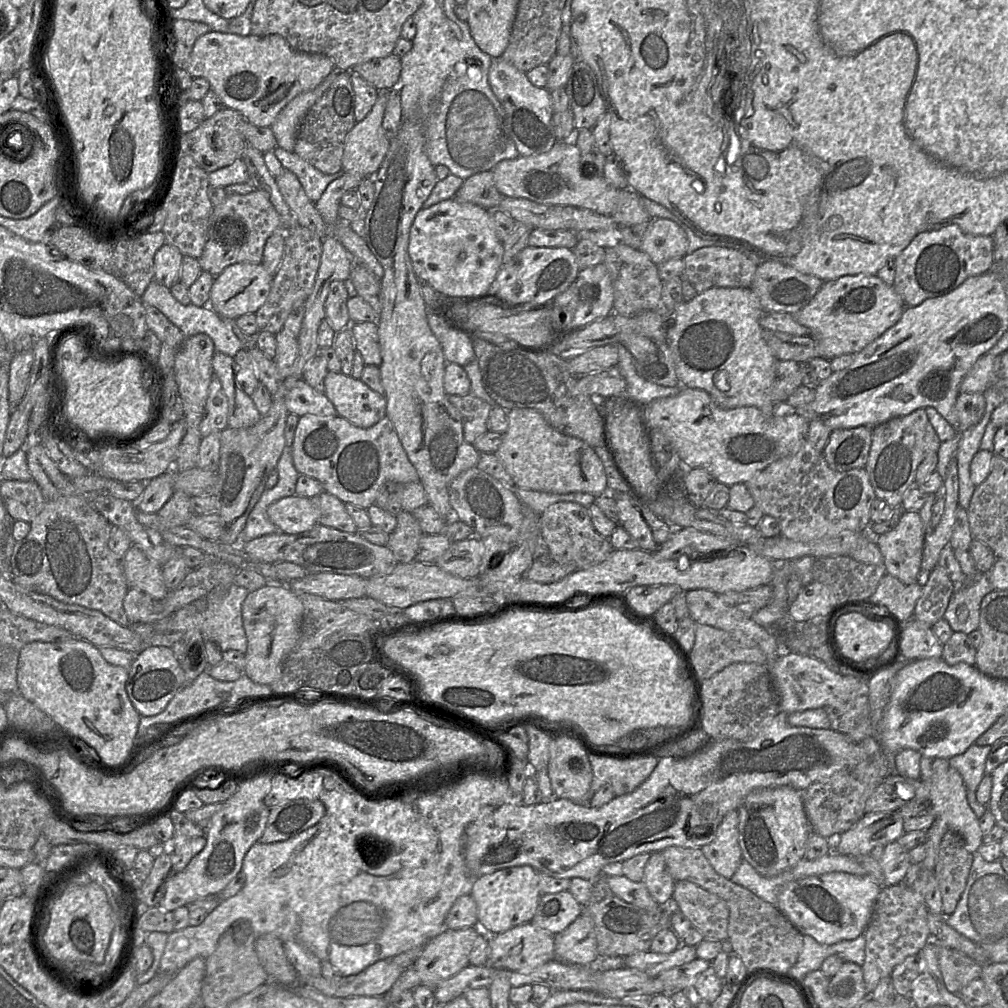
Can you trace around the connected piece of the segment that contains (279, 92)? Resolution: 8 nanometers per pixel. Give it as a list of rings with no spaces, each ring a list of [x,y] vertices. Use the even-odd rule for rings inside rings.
[[[209,31],[198,37],[186,62],[186,71],[193,78],[206,78],[211,90],[218,95],[225,107],[236,110],[248,122],[259,127],[271,126],[279,112],[293,98],[315,88],[334,68],[333,60],[326,55],[297,51],[277,34],[241,36],[217,31]]]

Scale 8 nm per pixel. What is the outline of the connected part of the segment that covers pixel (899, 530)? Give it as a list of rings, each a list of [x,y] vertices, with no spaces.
[[[906,511],[894,529],[875,537],[886,573],[905,584],[922,581],[925,528],[918,511]]]

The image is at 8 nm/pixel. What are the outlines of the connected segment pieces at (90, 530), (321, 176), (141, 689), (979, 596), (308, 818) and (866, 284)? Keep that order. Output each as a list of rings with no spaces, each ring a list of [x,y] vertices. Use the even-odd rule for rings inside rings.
[[[86,495],[48,500],[30,527],[28,535],[15,542],[10,556],[11,578],[17,587],[99,611],[123,627],[130,626],[123,608],[130,588],[122,559],[109,547],[114,526],[92,507]]]
[[[276,147],[274,154],[285,169],[290,170],[297,176],[306,195],[313,203],[320,199],[332,181],[345,173],[341,169],[335,174],[325,174],[294,152],[289,152],[281,147]]]
[[[144,646],[129,667],[126,692],[140,716],[155,716],[163,712],[172,698],[185,686],[185,676],[170,648]]]
[[[978,573],[973,578],[970,583],[955,590],[944,613],[943,618],[949,623],[953,632],[968,635],[978,630],[981,601],[988,593],[994,590],[987,575]],[[960,605],[965,605],[968,608],[969,615],[966,621],[959,621],[957,618],[957,608]]]
[[[295,799],[269,808],[269,817],[260,839],[262,844],[286,841],[316,825],[325,815],[319,800]]]
[[[857,274],[825,281],[809,304],[791,315],[798,323],[809,330],[810,336],[816,341],[821,356],[831,360],[843,354],[860,352],[869,343],[895,325],[900,320],[905,308],[905,303],[893,286],[886,284],[876,275]]]

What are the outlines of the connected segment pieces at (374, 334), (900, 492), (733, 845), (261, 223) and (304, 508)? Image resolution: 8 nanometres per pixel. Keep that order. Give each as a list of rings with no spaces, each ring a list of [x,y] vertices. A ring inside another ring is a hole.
[[[352,323],[350,329],[353,334],[356,350],[360,352],[365,365],[380,367],[382,363],[378,335],[378,323]]]
[[[918,408],[905,416],[892,418],[872,428],[872,442],[865,465],[877,498],[889,506],[901,505],[906,492],[916,483],[916,471],[925,457],[937,452],[941,445],[925,408]]]
[[[729,811],[718,826],[713,840],[701,848],[714,870],[727,879],[731,879],[743,860],[738,823],[738,811]]]
[[[264,191],[227,195],[222,204],[213,207],[207,241],[198,258],[202,271],[218,276],[234,263],[261,264],[266,241],[274,232],[283,232],[283,226],[280,216]]]
[[[297,495],[284,497],[272,503],[267,514],[280,532],[300,534],[318,524],[319,510],[311,498]]]

